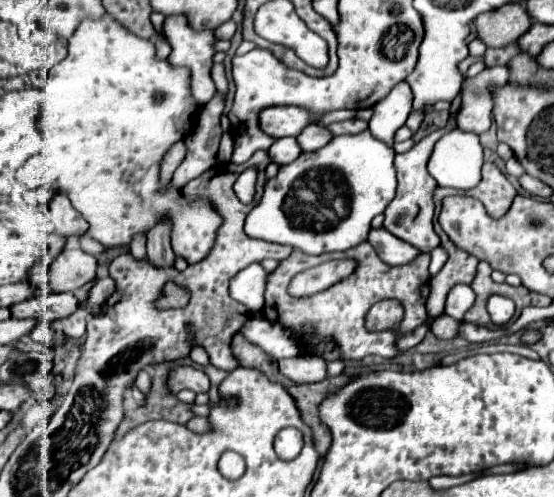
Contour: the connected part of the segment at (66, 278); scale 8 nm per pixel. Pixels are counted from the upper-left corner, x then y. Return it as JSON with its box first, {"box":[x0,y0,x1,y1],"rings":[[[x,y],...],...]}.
{"box":[30,249,98,293],"rings":[[[64,249],[48,273],[44,273],[40,267],[34,267],[30,271],[30,281],[40,289],[46,285],[54,293],[76,291],[96,279],[96,269],[98,259],[94,255],[88,255],[82,249]]]}

